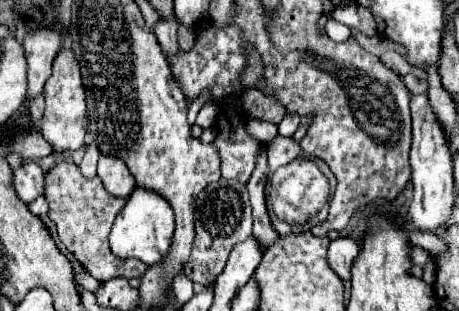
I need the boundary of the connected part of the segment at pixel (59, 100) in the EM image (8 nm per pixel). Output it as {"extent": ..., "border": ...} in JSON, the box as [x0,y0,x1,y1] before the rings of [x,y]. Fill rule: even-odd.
{"extent":[42,47,88,153],"border":[[[62,47],[58,51],[54,65],[52,65],[52,75],[48,77],[48,81],[44,85],[44,97],[46,97],[46,109],[44,109],[44,117],[42,117],[44,139],[54,145],[56,153],[80,149],[84,145],[86,125],[88,125],[86,91],[82,85],[82,75],[80,75],[76,55],[70,47]]]}

